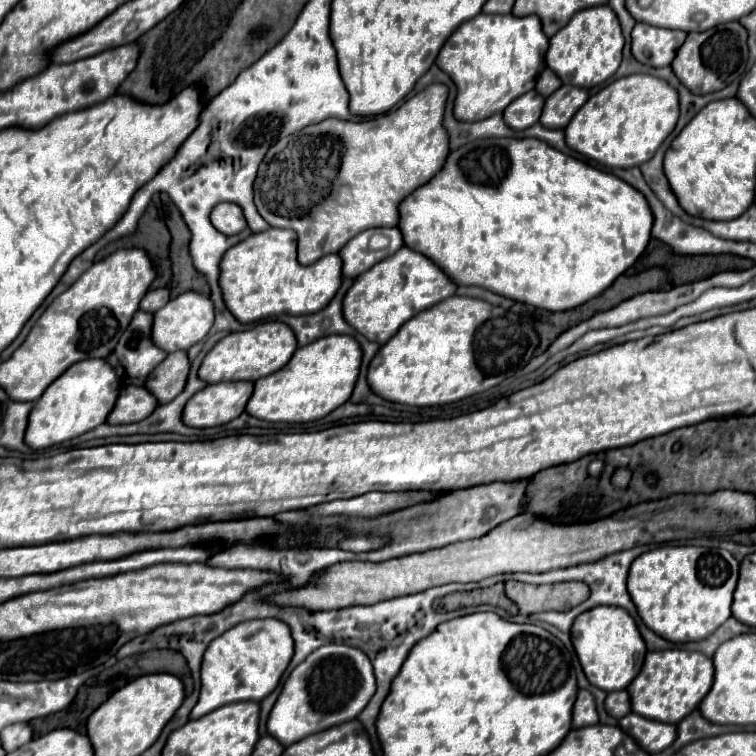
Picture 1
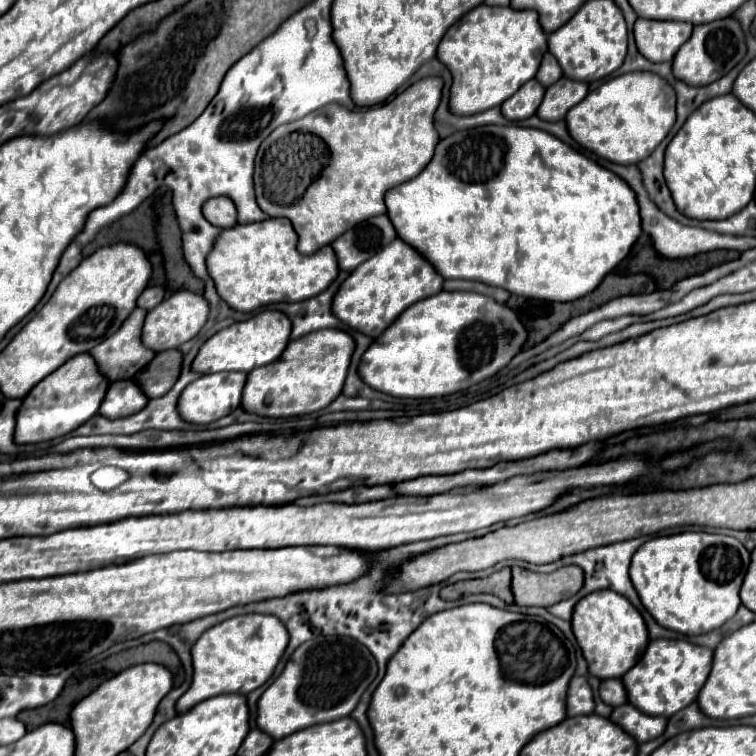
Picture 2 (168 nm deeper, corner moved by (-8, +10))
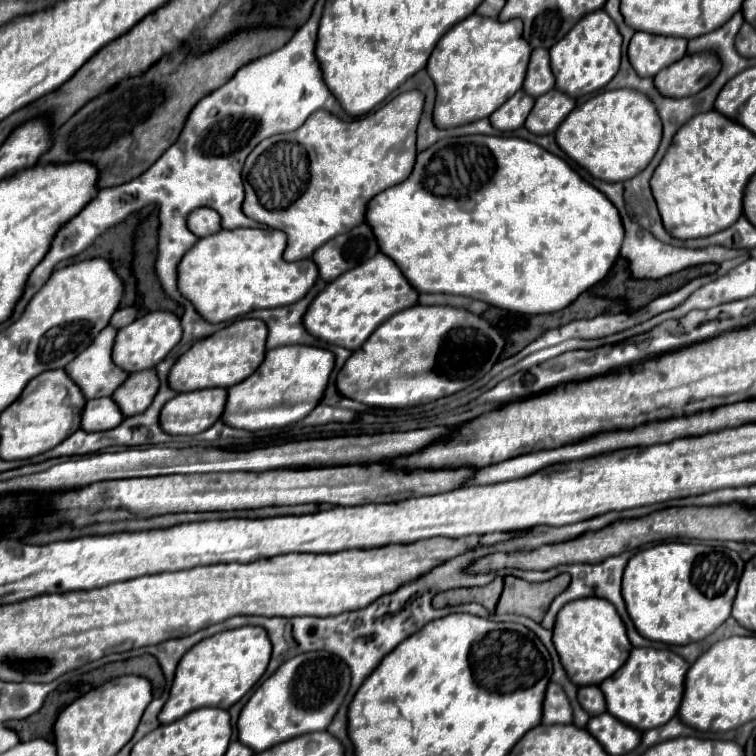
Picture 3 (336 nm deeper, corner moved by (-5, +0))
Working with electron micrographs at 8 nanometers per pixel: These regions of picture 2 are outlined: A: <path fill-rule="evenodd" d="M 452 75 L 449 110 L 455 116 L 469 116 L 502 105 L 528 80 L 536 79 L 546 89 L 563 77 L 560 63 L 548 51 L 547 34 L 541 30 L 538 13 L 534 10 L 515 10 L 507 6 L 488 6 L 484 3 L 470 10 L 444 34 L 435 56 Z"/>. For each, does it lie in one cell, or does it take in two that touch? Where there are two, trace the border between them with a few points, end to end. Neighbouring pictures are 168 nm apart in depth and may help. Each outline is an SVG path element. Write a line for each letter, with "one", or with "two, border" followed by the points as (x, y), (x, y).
A: two, border (547, 50), (540, 58), (540, 63), (535, 71), (535, 78)

